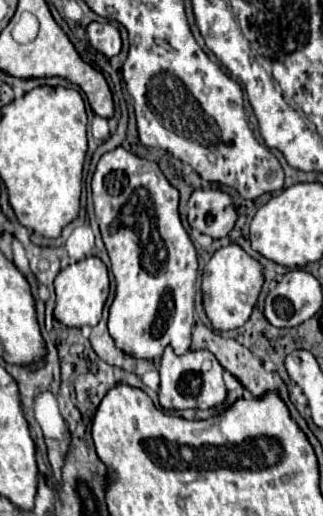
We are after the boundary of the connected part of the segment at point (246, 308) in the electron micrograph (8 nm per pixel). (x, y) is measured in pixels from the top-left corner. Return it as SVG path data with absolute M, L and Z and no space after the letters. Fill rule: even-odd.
M231 243L227 247L217 249L215 255L205 265L203 281L201 281L203 307L205 307L205 313L207 313L213 329L229 331L229 329L241 327L253 311L261 285L263 285L261 265L251 255L247 255L239 245Z

